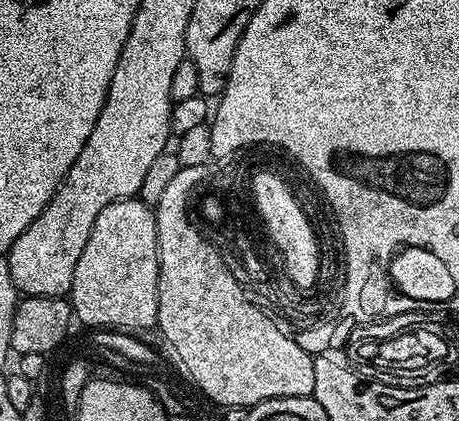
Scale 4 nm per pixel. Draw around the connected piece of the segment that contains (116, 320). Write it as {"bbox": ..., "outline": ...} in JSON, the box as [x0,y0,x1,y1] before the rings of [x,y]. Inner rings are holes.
{"bbox":[70,197,160,331],"outline":[[[124,197],[120,201],[110,203],[102,207],[98,214],[98,219],[94,219],[94,227],[90,231],[90,239],[86,239],[86,247],[82,251],[82,256],[78,258],[78,267],[74,267],[74,283],[70,294],[70,304],[77,322],[91,327],[107,327],[109,330],[140,331],[138,329],[148,329],[157,324],[158,315],[158,282],[160,282],[160,256],[158,255],[158,227],[156,226],[156,215],[153,206],[136,197]]]}

